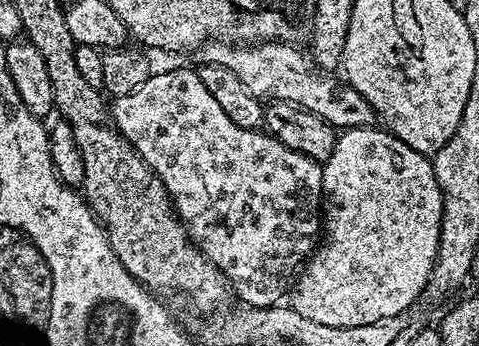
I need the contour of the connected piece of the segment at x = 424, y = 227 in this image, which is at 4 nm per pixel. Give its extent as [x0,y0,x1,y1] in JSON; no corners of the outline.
[288,126,442,328]

